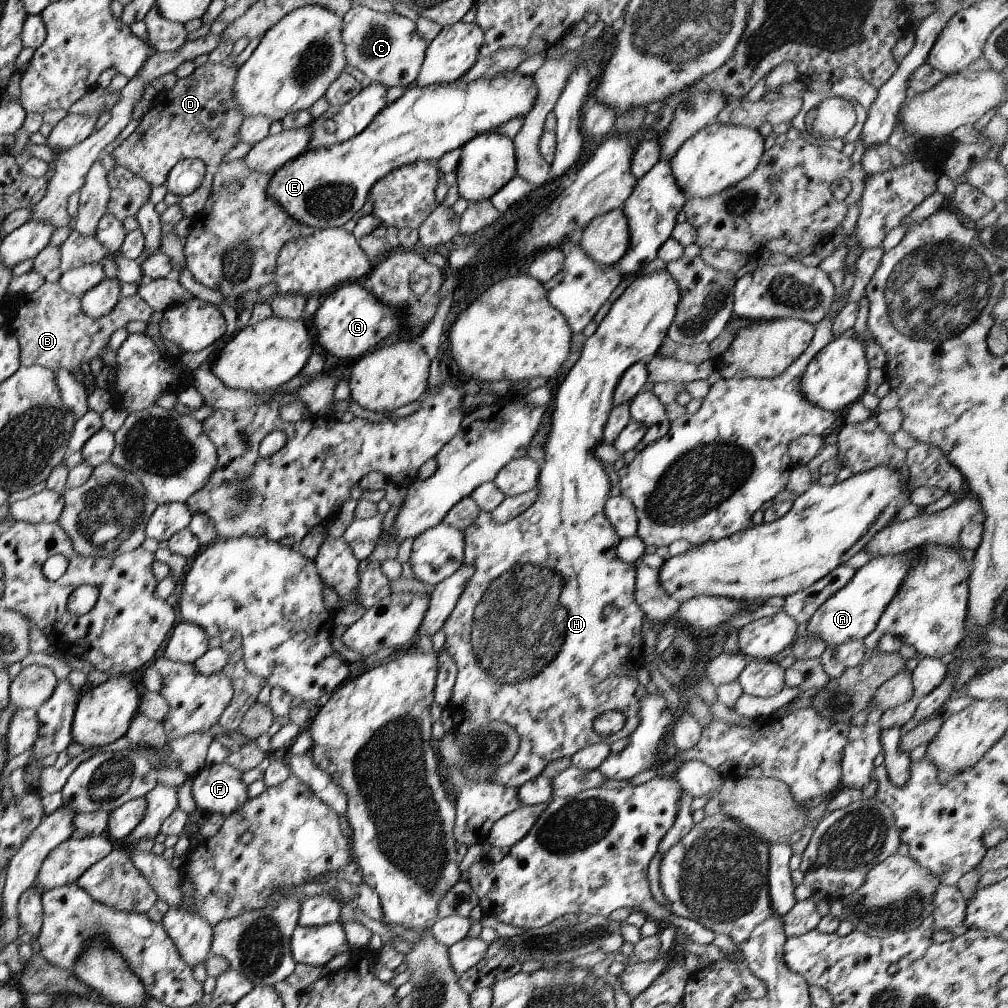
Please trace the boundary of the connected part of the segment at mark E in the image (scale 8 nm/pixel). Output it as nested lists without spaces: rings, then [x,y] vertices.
[[[507,70],[503,74],[495,74],[491,78],[481,77],[471,82],[459,79],[446,85],[408,87],[402,96],[385,105],[353,138],[336,145],[303,151],[297,158],[285,162],[272,173],[271,180],[267,182],[267,198],[277,202],[299,224],[313,229],[341,227],[365,204],[371,186],[379,178],[405,164],[423,160],[437,161],[442,154],[461,148],[474,136],[495,131],[498,126],[513,118],[523,118],[533,108],[536,96],[533,78],[523,76],[516,70]]]

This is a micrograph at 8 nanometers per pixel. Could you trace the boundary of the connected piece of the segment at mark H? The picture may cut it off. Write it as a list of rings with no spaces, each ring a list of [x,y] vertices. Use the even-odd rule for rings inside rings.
[[[665,269],[643,274],[632,280],[620,296],[609,306],[607,314],[605,314],[601,322],[596,326],[593,334],[584,340],[583,348],[581,348],[577,362],[567,371],[567,374],[560,376],[558,381],[556,381],[557,384],[555,386],[557,386],[557,392],[555,392],[555,400],[553,400],[551,426],[542,446],[543,462],[541,462],[541,469],[539,469],[539,476],[537,476],[537,484],[535,487],[539,488],[539,494],[537,494],[535,502],[532,502],[531,506],[527,507],[527,510],[524,510],[515,518],[508,519],[507,522],[503,522],[500,526],[495,526],[489,514],[480,513],[477,514],[475,522],[471,522],[465,530],[462,530],[464,548],[462,563],[467,564],[467,566],[472,566],[473,574],[467,578],[467,584],[463,586],[463,592],[459,594],[453,610],[451,610],[441,627],[445,637],[442,649],[453,658],[455,668],[457,669],[449,703],[446,704],[445,708],[449,712],[449,716],[451,716],[451,729],[457,730],[461,734],[469,732],[476,725],[491,721],[504,722],[507,726],[511,726],[513,730],[516,730],[517,736],[519,737],[517,752],[515,752],[515,756],[507,764],[503,764],[503,766],[499,766],[499,768],[495,768],[491,772],[491,776],[489,776],[490,782],[497,782],[500,785],[517,788],[524,782],[533,780],[539,776],[541,770],[551,760],[565,757],[569,758],[580,748],[595,743],[604,742],[610,745],[615,740],[619,740],[619,738],[629,736],[639,724],[639,716],[637,716],[639,700],[635,698],[634,693],[637,684],[639,684],[636,673],[638,669],[641,669],[643,663],[641,626],[643,626],[644,614],[634,599],[634,565],[625,564],[625,562],[621,562],[615,556],[615,548],[617,548],[620,538],[609,522],[607,522],[607,518],[605,518],[605,513],[603,512],[605,502],[607,502],[607,498],[610,496],[609,477],[602,462],[595,458],[593,450],[595,450],[595,446],[601,443],[603,424],[605,424],[605,420],[607,420],[610,410],[613,407],[613,404],[611,404],[611,396],[613,396],[615,384],[617,384],[617,381],[621,378],[621,374],[629,366],[635,364],[637,361],[641,361],[642,358],[649,358],[657,353],[657,348],[661,346],[662,341],[666,337],[666,330],[671,324],[673,315],[675,314],[679,297],[677,282],[675,282],[675,279]],[[609,711],[623,714],[625,722],[623,722],[621,730],[618,730],[615,734],[609,736],[599,735],[593,730],[593,720],[601,713]]]

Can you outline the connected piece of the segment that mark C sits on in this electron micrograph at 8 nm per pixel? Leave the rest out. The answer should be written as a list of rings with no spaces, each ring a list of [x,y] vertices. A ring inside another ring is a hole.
[[[353,6],[342,16],[341,40],[343,41],[344,60],[348,68],[357,68],[372,82],[379,82],[387,89],[391,86],[408,87],[419,74],[421,62],[428,42],[418,35],[416,24],[409,18],[387,11],[380,13],[365,6]]]

